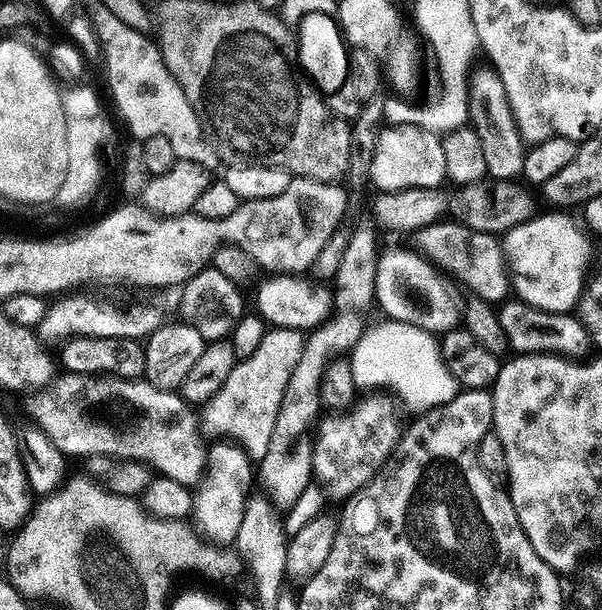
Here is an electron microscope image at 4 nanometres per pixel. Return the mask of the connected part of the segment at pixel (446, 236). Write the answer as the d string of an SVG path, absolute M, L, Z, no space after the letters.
M443 219L418 230L417 248L443 274L451 273L473 296L491 303L501 303L511 296L512 278L506 264L506 252L495 235L470 230L452 219Z

